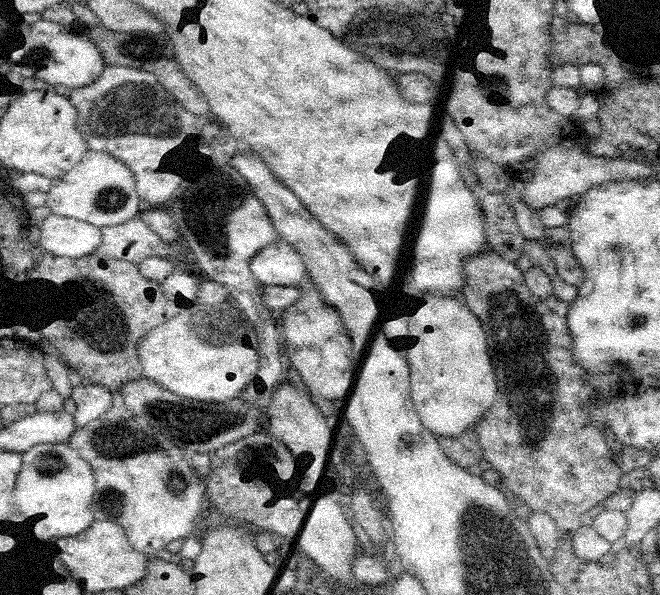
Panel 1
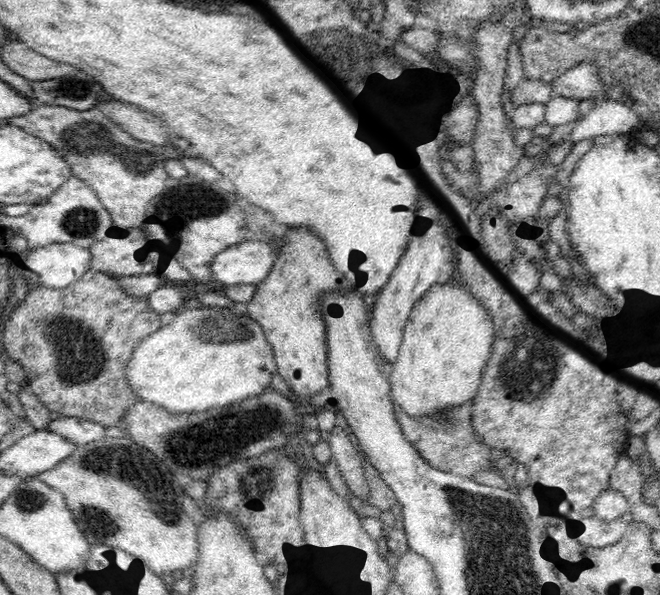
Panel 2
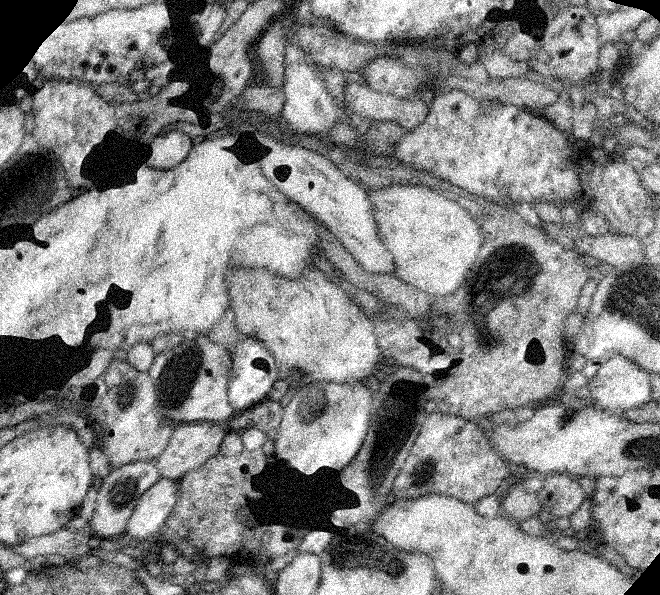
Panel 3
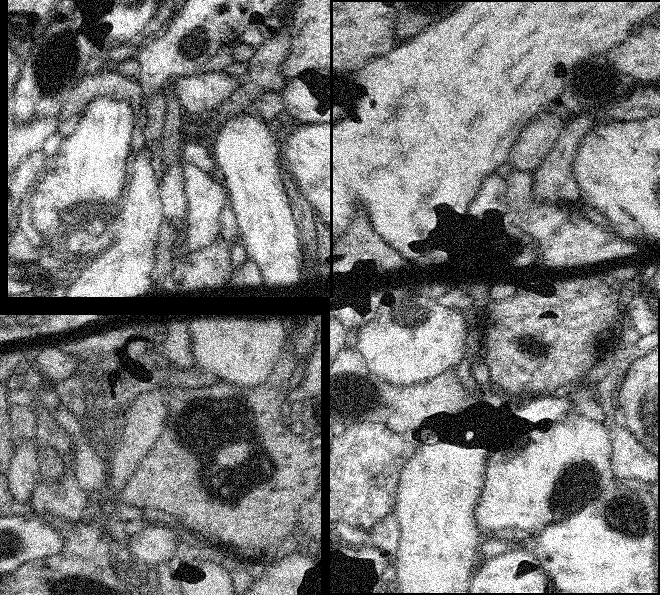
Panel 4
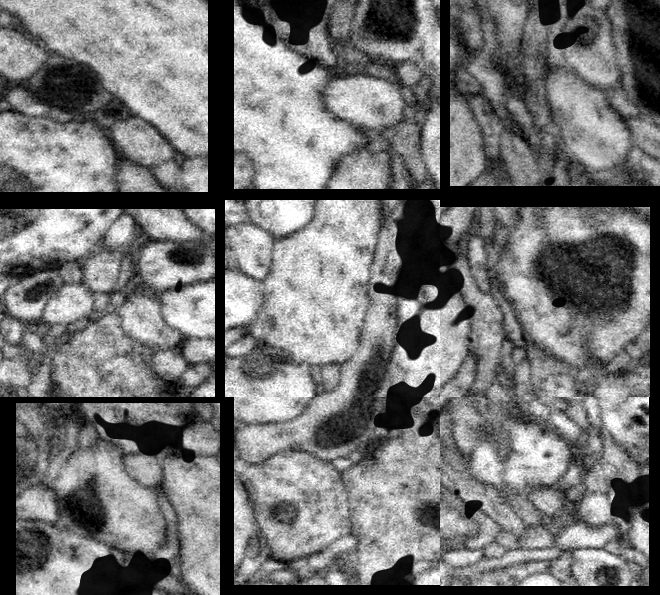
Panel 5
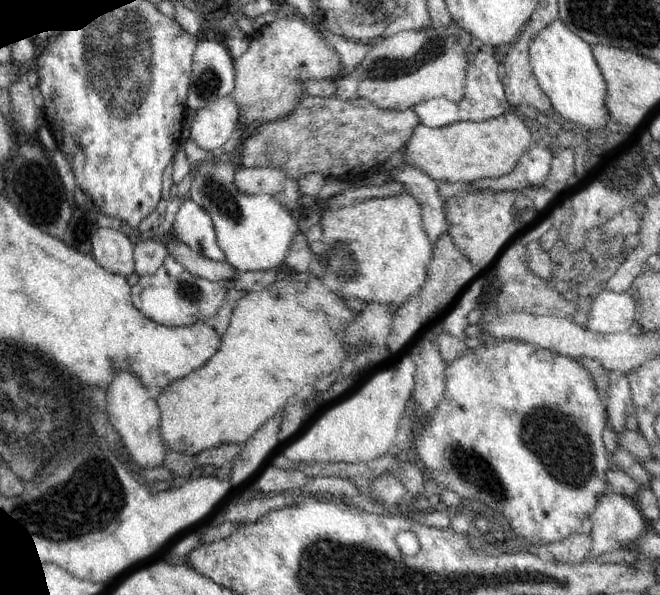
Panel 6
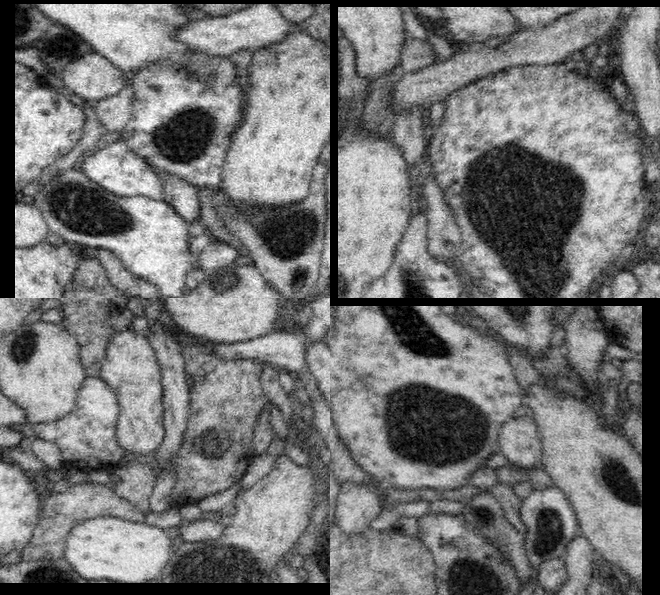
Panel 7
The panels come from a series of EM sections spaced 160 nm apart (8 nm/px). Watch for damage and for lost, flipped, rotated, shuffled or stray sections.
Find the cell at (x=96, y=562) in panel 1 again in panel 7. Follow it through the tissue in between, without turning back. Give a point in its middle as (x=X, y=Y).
(x=109, y=550)

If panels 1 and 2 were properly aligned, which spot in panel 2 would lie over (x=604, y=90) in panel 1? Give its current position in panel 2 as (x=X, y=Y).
(x=583, y=89)

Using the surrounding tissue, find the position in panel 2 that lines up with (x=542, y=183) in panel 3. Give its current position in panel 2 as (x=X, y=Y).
(x=554, y=396)

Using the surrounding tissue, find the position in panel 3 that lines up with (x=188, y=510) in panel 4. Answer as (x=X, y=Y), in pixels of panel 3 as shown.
(x=570, y=316)

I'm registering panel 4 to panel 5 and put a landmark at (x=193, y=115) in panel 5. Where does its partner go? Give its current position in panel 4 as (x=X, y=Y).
(x=490, y=105)

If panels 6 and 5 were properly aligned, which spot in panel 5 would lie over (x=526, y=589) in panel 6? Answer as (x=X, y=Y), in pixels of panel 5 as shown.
(x=622, y=402)

